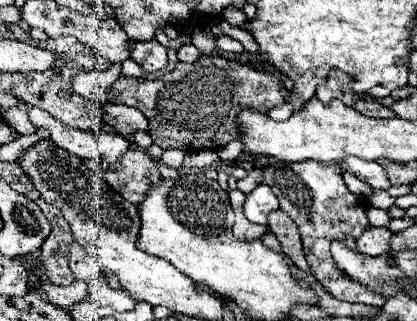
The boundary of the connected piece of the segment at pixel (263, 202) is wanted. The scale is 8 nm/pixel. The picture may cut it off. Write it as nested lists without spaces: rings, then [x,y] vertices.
[[[259,184],[253,192],[249,192],[243,204],[245,216],[255,224],[265,224],[265,226],[267,226],[269,212],[277,208],[279,208],[279,200],[267,184]]]

